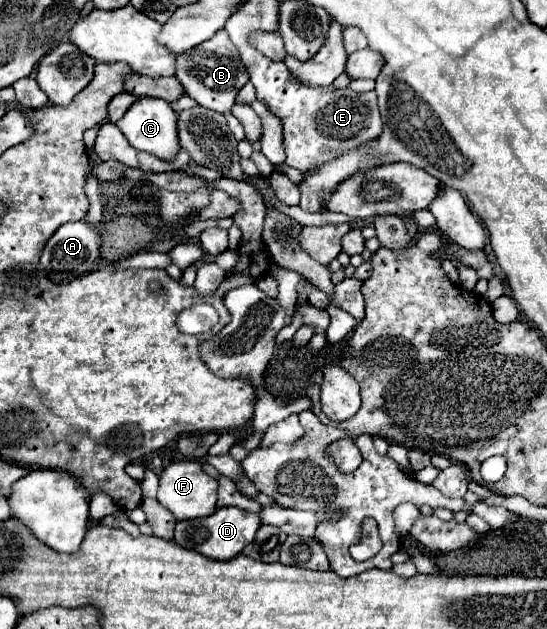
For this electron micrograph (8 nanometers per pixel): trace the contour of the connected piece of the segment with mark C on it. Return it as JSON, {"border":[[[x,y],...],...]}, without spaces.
{"border":[[[154,97],[138,99],[128,107],[124,117],[116,125],[126,135],[128,143],[138,151],[146,151],[170,161],[180,149],[178,131],[176,131],[176,113],[170,109],[170,103],[166,103],[164,99],[154,99]]]}

